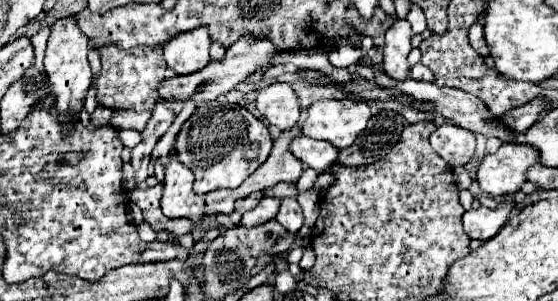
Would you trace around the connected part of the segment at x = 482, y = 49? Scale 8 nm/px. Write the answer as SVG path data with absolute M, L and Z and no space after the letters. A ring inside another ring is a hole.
M473 23L471 29L469 29L469 45L481 55L481 57L487 57L489 55L489 49L485 45L485 39L483 39L483 27L479 23Z

